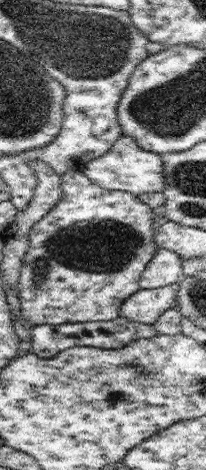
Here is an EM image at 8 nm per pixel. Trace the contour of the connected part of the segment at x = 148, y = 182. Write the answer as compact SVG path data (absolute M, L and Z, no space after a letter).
M121 136L102 157L86 163L82 171L104 189L126 191L137 196L142 193L160 193L167 186L161 154L140 148L136 141L128 136Z

